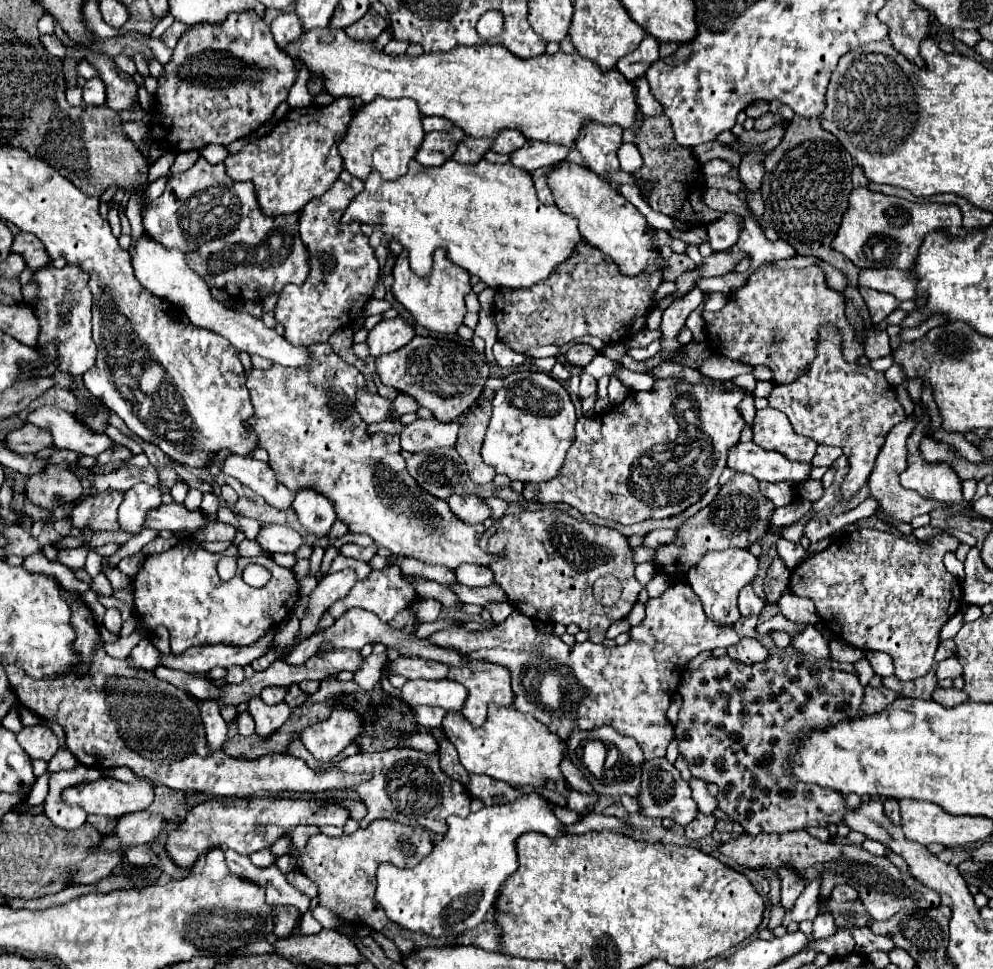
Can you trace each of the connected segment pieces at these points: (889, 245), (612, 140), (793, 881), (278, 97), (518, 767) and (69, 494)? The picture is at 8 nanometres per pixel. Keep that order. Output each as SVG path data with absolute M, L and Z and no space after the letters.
M854 187L848 199L846 215L832 241L832 249L844 253L856 267L894 267L908 269L914 263L922 237L936 229L950 229L956 235L962 227L962 213L956 205L944 203L912 203L884 193L874 193L868 187Z
M588 123L576 141L576 149L580 151L584 165L590 167L600 177L608 177L620 171L616 155L620 145L622 145L622 129L616 125L600 125L600 123Z
M782 867L782 871L778 871L780 879L782 879L782 905L794 905L796 899L800 897L800 893L804 891L802 879L798 875L794 875L792 869Z
M254 11L228 15L222 23L196 23L180 39L172 59L164 65L164 75L158 77L158 89L152 97L152 121L148 127L150 143L168 153L186 153L204 145L228 145L254 133L264 125L280 103L286 101L290 87L298 77L298 67L286 51L278 49L270 27Z
M490 705L488 719L482 727L470 727L462 713L448 711L442 727L446 737L454 743L460 755L460 763L468 773L490 775L510 785L532 785L560 793L566 797L566 807L576 813L586 813L586 807L594 805L598 799L598 795L582 795L566 783L560 771L560 763L566 757L566 741L558 739L558 735L548 731L548 727L538 723L538 719L526 717L514 707Z
M52 447L52 455L46 459L42 473L32 475L26 483L28 499L48 511L58 507L60 503L78 499L84 489L74 471L70 471L70 467L74 467L78 459L80 455L70 449Z

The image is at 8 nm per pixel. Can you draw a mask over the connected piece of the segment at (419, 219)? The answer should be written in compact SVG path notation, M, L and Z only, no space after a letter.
M412 159L412 161L410 161L410 169L408 169L408 173L406 173L402 179L384 181L384 183L382 183L382 177L378 175L378 171L374 171L374 173L370 173L368 179L364 181L364 191L358 193L358 195L350 201L350 205L346 207L346 211L342 213L342 223L340 223L340 225L344 227L344 225L350 225L350 223L354 223L354 221L358 221L358 223L362 223L362 225L370 225L372 229L380 229L386 237L398 241L398 243L408 251L408 255L410 255L410 267L412 267L412 271L414 271L418 277L430 275L434 251L436 251L436 249L446 249L448 259L450 259L452 263L464 267L464 269L466 269L468 273L472 273L472 275L478 275L478 277L480 277L488 287L492 287L492 289L500 289L500 287L526 289L526 287L532 287L534 283L546 279L556 265L560 265L562 261L566 261L566 259L572 255L574 247L582 241L582 235L580 235L580 231L578 231L578 221L576 221L574 217L564 215L556 205L546 207L546 205L542 205L542 203L538 201L536 189L534 189L534 183L532 183L532 177L530 177L528 171L522 171L522 169L518 169L518 167L512 167L510 163L500 165L500 163L488 163L488 161L484 161L484 159L480 159L478 163L472 163L472 165L462 165L462 163L454 161L454 159L448 159L448 161L446 161L444 165L440 165L440 167L422 167L418 161Z

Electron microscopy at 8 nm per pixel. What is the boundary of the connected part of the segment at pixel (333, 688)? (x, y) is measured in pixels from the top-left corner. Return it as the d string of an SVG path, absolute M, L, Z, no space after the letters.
M329 676L321 681L318 691L310 695L303 706L309 706L312 703L326 702L333 698L337 693L357 692L359 688L360 687L353 681L338 681L337 679Z

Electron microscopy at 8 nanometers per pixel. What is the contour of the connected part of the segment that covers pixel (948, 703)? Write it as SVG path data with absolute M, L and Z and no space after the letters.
M936 687L934 689L934 693L932 693L932 699L934 701L938 701L940 705L944 705L944 707L954 707L954 705L958 705L958 703L964 703L964 701L968 701L968 697L966 697L966 693L964 691L960 691L960 689L942 689L942 687Z

